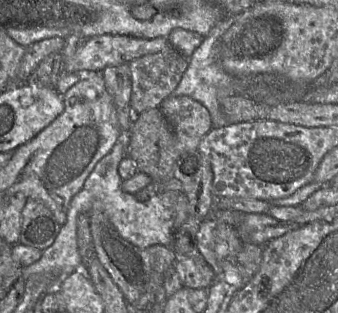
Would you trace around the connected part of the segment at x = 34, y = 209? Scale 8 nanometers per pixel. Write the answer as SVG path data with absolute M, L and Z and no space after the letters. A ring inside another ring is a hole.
M28 198L23 210L19 243L45 250L53 244L61 225L40 200Z

